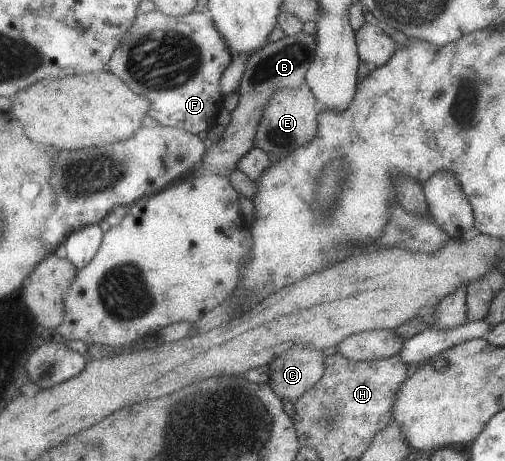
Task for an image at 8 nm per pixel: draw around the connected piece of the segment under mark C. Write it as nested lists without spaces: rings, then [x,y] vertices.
[[[299,345],[269,365],[269,384],[293,405],[323,377],[327,363],[321,349]]]

